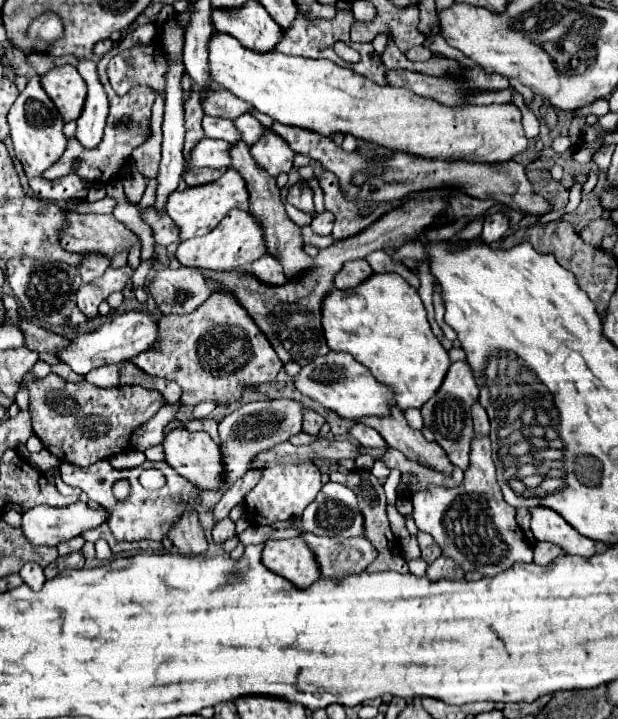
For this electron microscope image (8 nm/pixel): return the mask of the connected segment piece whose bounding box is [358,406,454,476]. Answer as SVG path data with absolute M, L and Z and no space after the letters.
M392 406L390 418L376 418L376 416L364 416L358 422L374 428L390 448L400 450L404 456L408 456L414 462L420 462L436 472L442 472L444 476L450 476L454 466L448 462L448 456L436 442L428 442L422 432L408 428L404 414Z

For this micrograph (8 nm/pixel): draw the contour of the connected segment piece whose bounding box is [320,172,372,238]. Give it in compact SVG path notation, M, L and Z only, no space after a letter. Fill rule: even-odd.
M324 172L320 178L320 186L324 190L324 206L334 214L334 238L348 238L364 230L364 226L372 224L372 216L362 216L354 200L346 200L338 188L336 176Z

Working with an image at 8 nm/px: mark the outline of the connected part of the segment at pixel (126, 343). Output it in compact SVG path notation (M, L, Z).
M132 310L124 314L116 314L114 320L102 324L98 330L84 334L76 338L68 348L62 348L58 352L58 358L78 374L88 374L90 370L104 366L104 364L122 364L124 360L134 358L136 354L152 348L152 344L158 340L156 334L156 320L146 310Z

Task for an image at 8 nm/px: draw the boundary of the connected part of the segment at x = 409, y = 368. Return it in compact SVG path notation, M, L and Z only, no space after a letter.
M394 272L372 274L352 290L334 288L332 292L328 292L322 300L322 326L328 348L352 354L356 362L370 368L370 372L378 382L384 382L390 388L394 388L396 404L400 410L420 408L428 398L432 398L432 394L440 388L446 370L450 366L448 352L442 348L442 344L430 330L430 324L426 320L426 310L422 306L416 288L412 288L406 280L402 280Z

